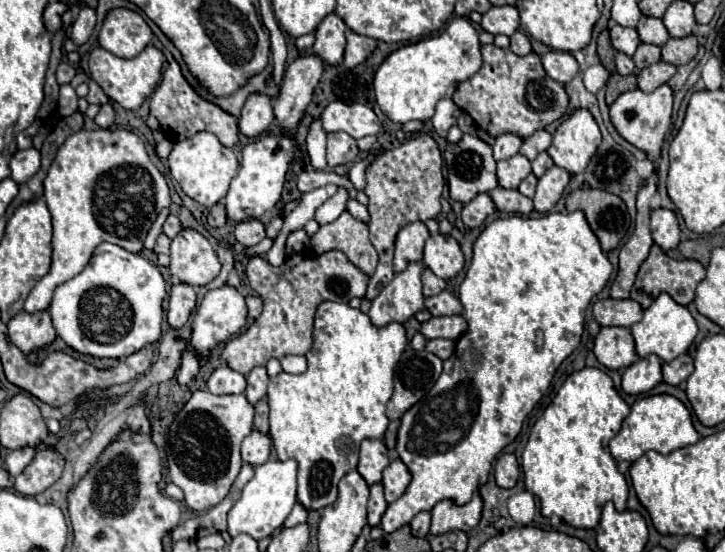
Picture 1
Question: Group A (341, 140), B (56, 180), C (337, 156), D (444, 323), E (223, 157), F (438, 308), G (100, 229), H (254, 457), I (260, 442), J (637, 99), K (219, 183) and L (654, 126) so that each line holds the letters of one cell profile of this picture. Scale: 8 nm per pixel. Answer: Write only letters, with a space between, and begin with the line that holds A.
A C
B G
D
E K
F
H I
J L

